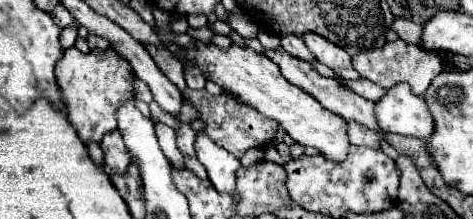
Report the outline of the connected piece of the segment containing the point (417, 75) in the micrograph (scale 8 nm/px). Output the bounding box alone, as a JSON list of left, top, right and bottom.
[352,39,442,95]

